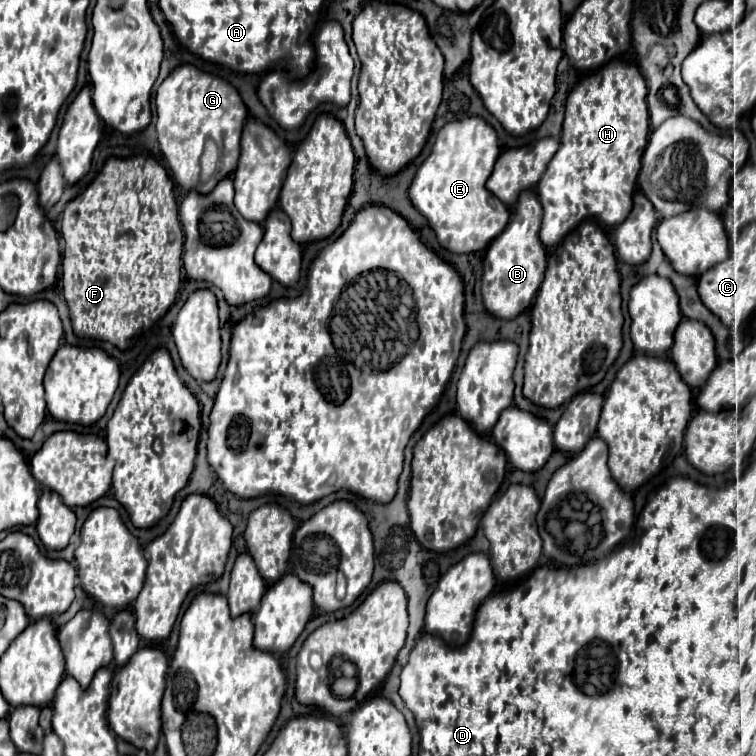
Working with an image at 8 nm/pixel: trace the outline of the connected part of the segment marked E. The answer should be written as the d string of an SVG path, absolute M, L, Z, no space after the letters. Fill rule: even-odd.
M466 118L448 122L436 138L432 154L418 168L408 198L412 206L428 220L440 246L454 254L470 254L486 250L492 238L500 236L500 230L510 220L510 210L484 188L492 174L496 158L500 154L498 138L492 126L482 118Z

